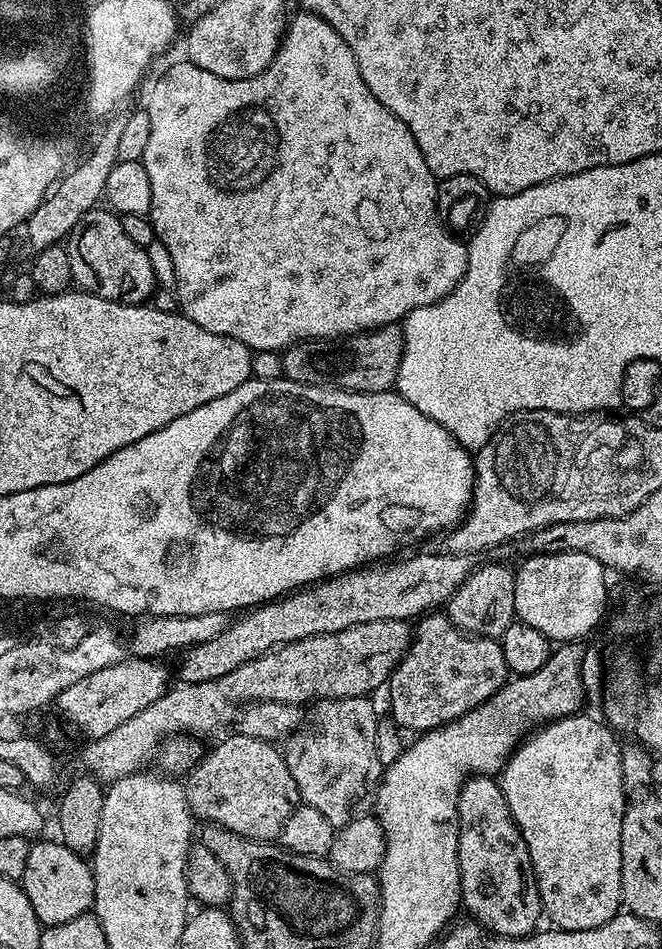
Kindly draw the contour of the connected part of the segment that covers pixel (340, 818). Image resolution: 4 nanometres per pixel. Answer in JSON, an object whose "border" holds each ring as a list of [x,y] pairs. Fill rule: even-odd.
{"border":[[[343,696],[341,700],[322,700],[315,705],[316,720],[320,728],[308,728],[293,733],[283,745],[284,761],[290,766],[290,774],[300,791],[301,801],[314,810],[319,810],[330,822],[333,829],[339,830],[357,815],[360,803],[375,793],[382,775],[375,745],[375,730],[378,712],[368,696]]]}

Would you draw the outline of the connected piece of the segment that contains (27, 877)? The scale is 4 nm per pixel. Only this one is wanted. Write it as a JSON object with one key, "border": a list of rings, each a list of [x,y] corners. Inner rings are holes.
{"border":[[[59,839],[39,840],[28,849],[22,881],[26,898],[30,898],[30,906],[34,906],[34,914],[44,926],[70,922],[85,915],[94,904],[91,863],[81,853],[67,848]]]}

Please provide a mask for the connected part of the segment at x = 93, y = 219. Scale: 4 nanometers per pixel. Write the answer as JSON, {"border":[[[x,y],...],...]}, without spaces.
{"border":[[[104,206],[92,208],[76,223],[76,229],[71,236],[67,237],[66,247],[73,281],[83,291],[92,292],[96,296],[113,300],[119,304],[144,304],[151,301],[152,293],[158,287],[158,281],[156,281],[156,268],[152,265],[151,258],[148,257],[149,249],[138,246],[138,242],[134,242],[126,234],[126,230],[122,230],[122,222],[117,213]]]}

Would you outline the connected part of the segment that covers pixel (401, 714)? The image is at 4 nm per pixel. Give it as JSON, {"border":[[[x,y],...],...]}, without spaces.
{"border":[[[425,614],[419,617],[412,633],[408,651],[396,664],[386,685],[390,715],[401,729],[409,728],[412,734],[431,732],[464,715],[466,706],[485,704],[510,679],[506,654],[502,654],[499,639],[491,636],[469,636],[454,627],[444,614]]]}

